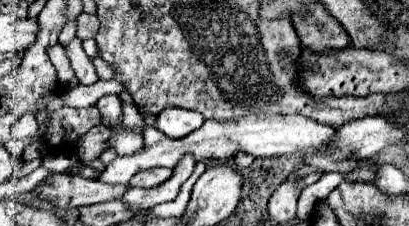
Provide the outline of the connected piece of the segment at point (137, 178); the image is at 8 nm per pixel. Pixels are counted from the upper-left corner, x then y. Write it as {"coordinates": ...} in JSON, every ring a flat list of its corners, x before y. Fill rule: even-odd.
{"coordinates":[[152,167,148,171,138,171,132,179,130,179,130,185,132,187,156,187,160,183,164,183,168,177,172,175,172,169,166,169,166,167]]}

